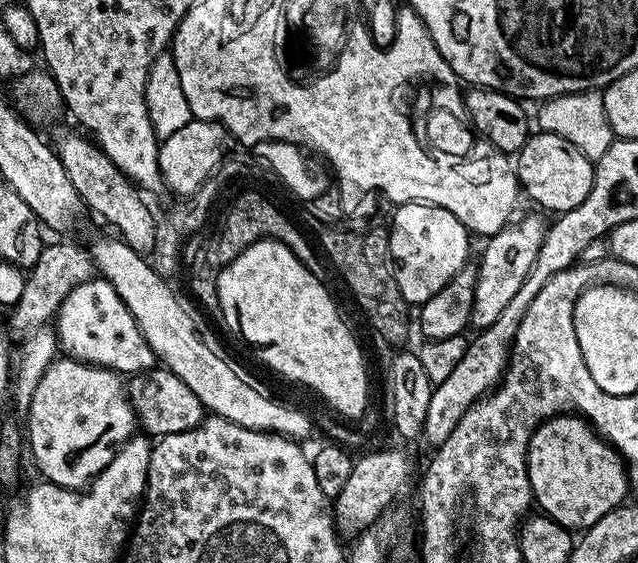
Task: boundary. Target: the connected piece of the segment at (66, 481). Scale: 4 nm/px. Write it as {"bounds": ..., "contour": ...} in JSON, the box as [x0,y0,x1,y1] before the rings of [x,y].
{"bounds":[25,356,136,491],"contour":[[[67,356],[55,359],[48,371],[44,371],[25,421],[30,453],[39,471],[46,476],[43,478],[61,489],[79,491],[87,488],[97,473],[112,463],[136,429],[134,407],[123,378],[112,369],[87,365]]]}

